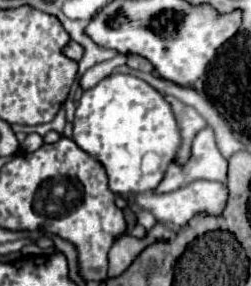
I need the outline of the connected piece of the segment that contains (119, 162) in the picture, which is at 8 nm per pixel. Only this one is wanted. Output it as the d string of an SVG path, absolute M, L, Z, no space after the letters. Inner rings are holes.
M108 75L94 89L82 93L76 107L72 139L106 169L108 187L116 195L156 191L166 175L166 167L176 161L182 145L170 103L146 81L132 75ZM148 153L154 153L156 167L160 169L140 169Z

